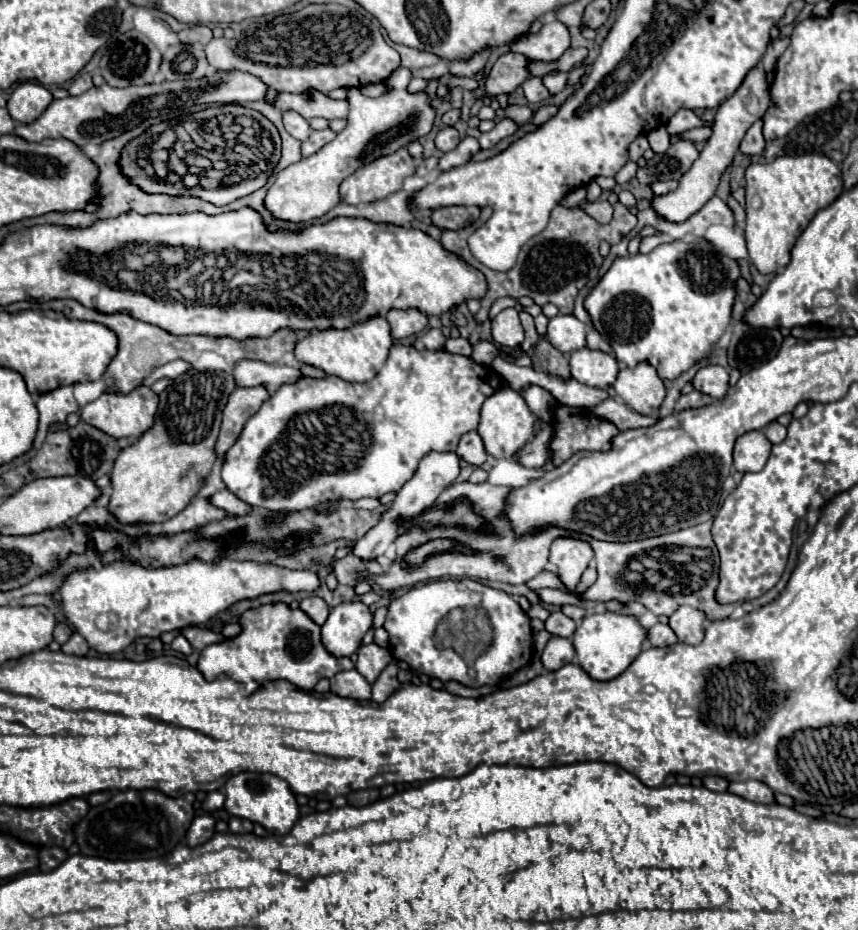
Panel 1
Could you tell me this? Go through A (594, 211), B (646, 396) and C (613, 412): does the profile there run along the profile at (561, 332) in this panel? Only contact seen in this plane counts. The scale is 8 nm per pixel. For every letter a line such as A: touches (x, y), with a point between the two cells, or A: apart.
A: apart
B: apart
C: apart

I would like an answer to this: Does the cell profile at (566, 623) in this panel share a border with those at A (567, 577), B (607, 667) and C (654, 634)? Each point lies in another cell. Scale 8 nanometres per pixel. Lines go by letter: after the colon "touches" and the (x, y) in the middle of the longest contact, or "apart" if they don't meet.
A: apart
B: touches (574, 631)
C: apart

